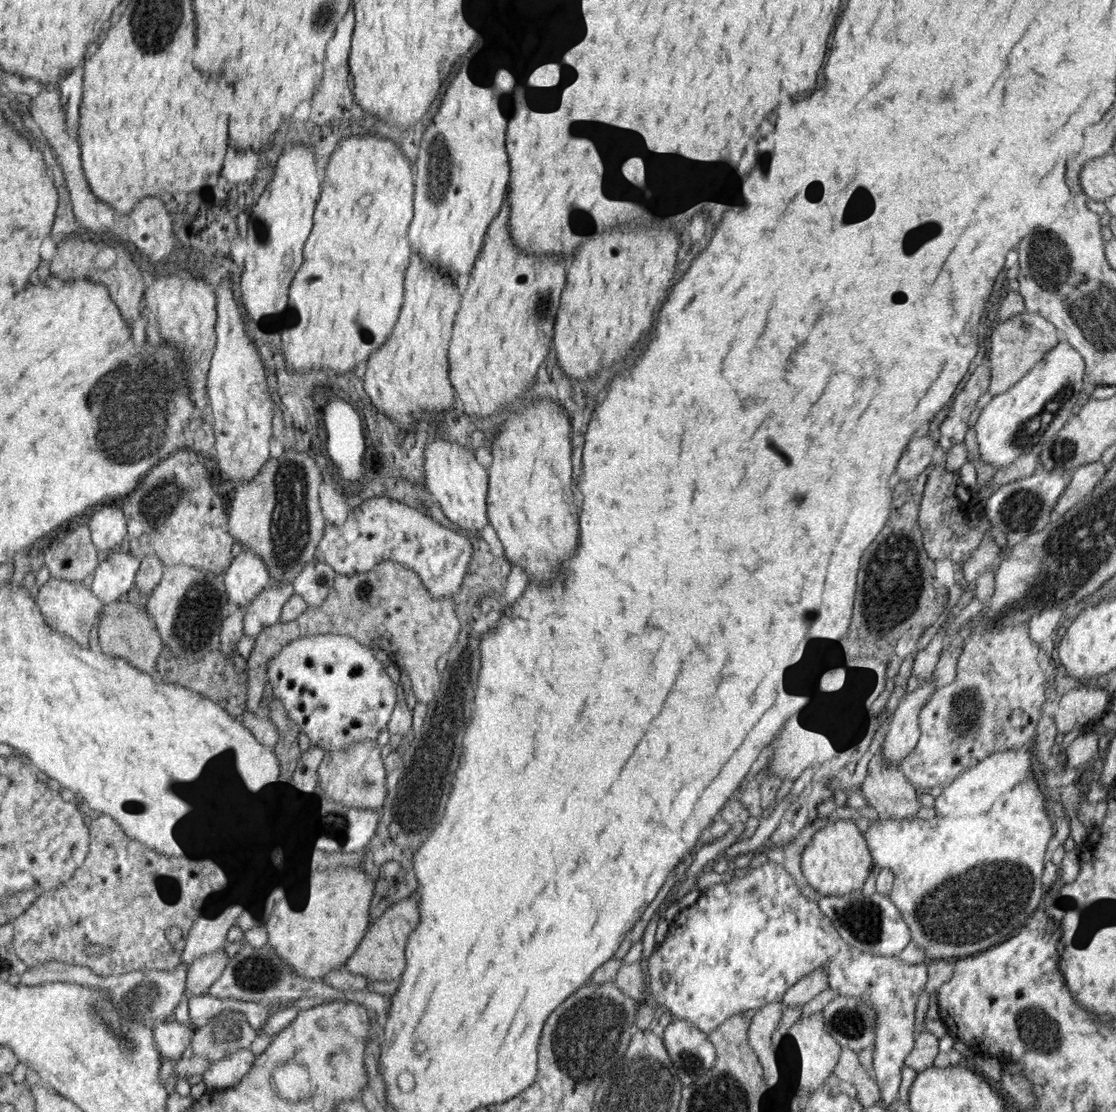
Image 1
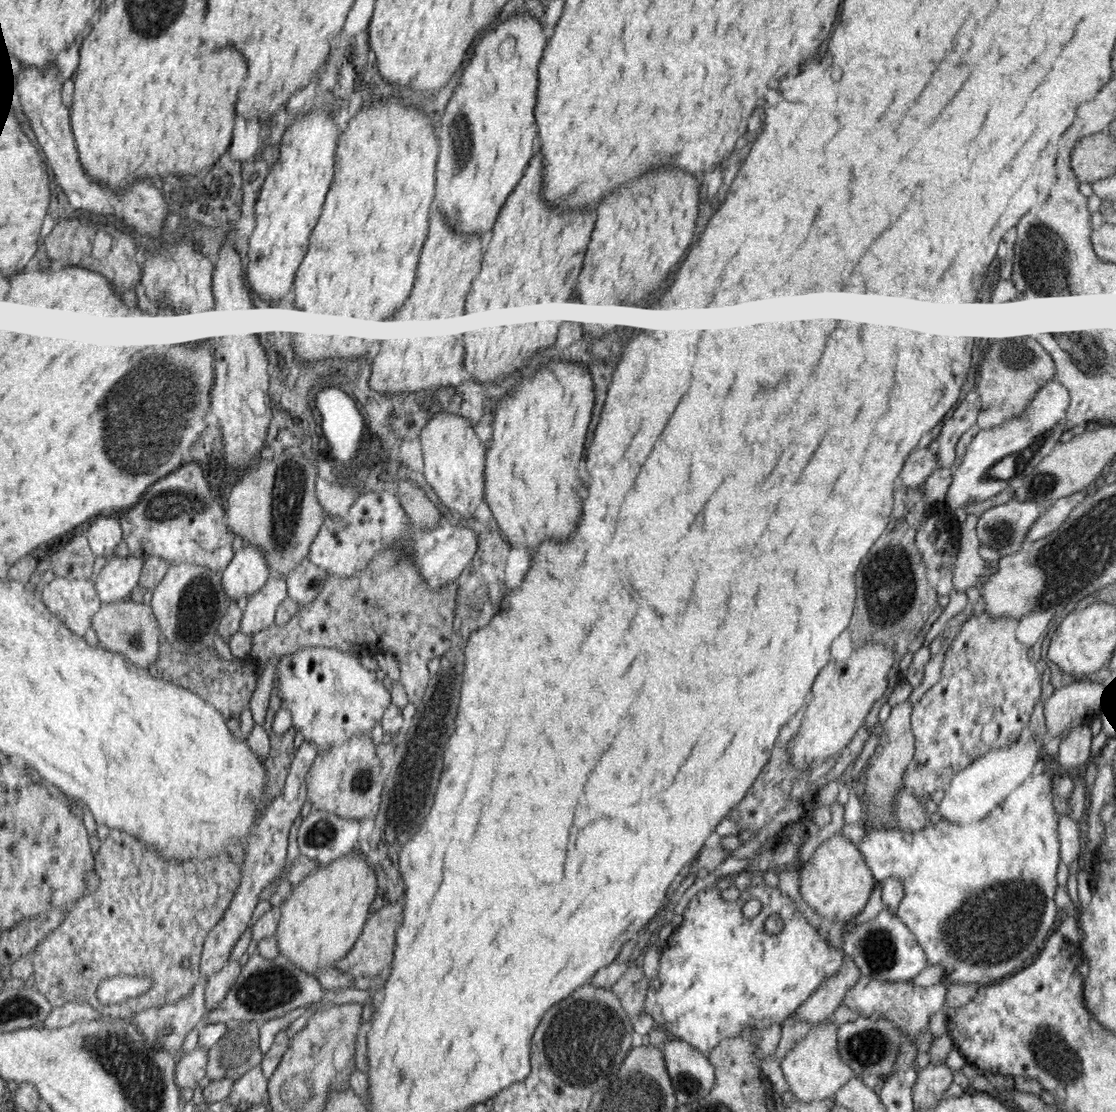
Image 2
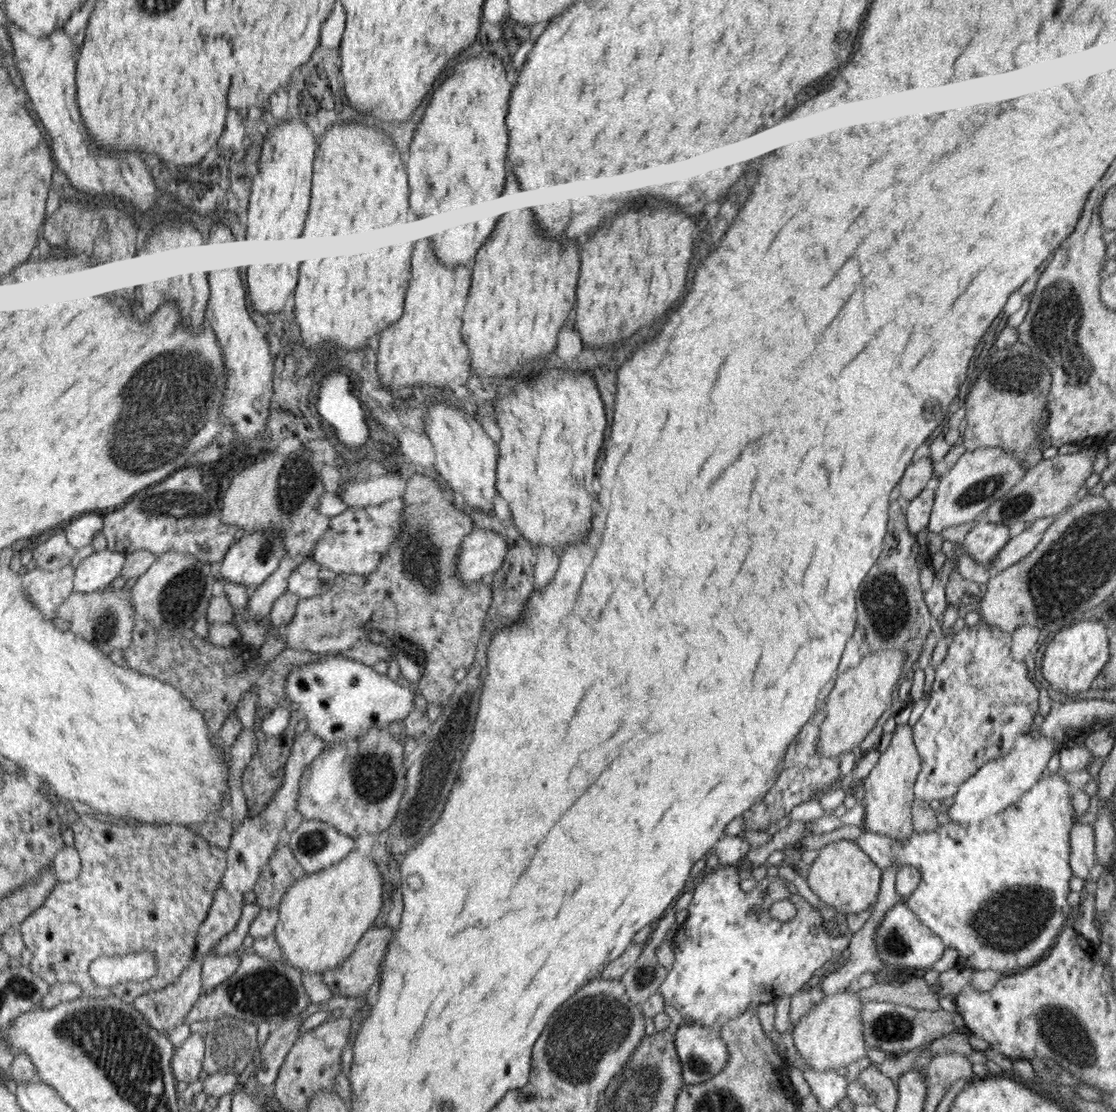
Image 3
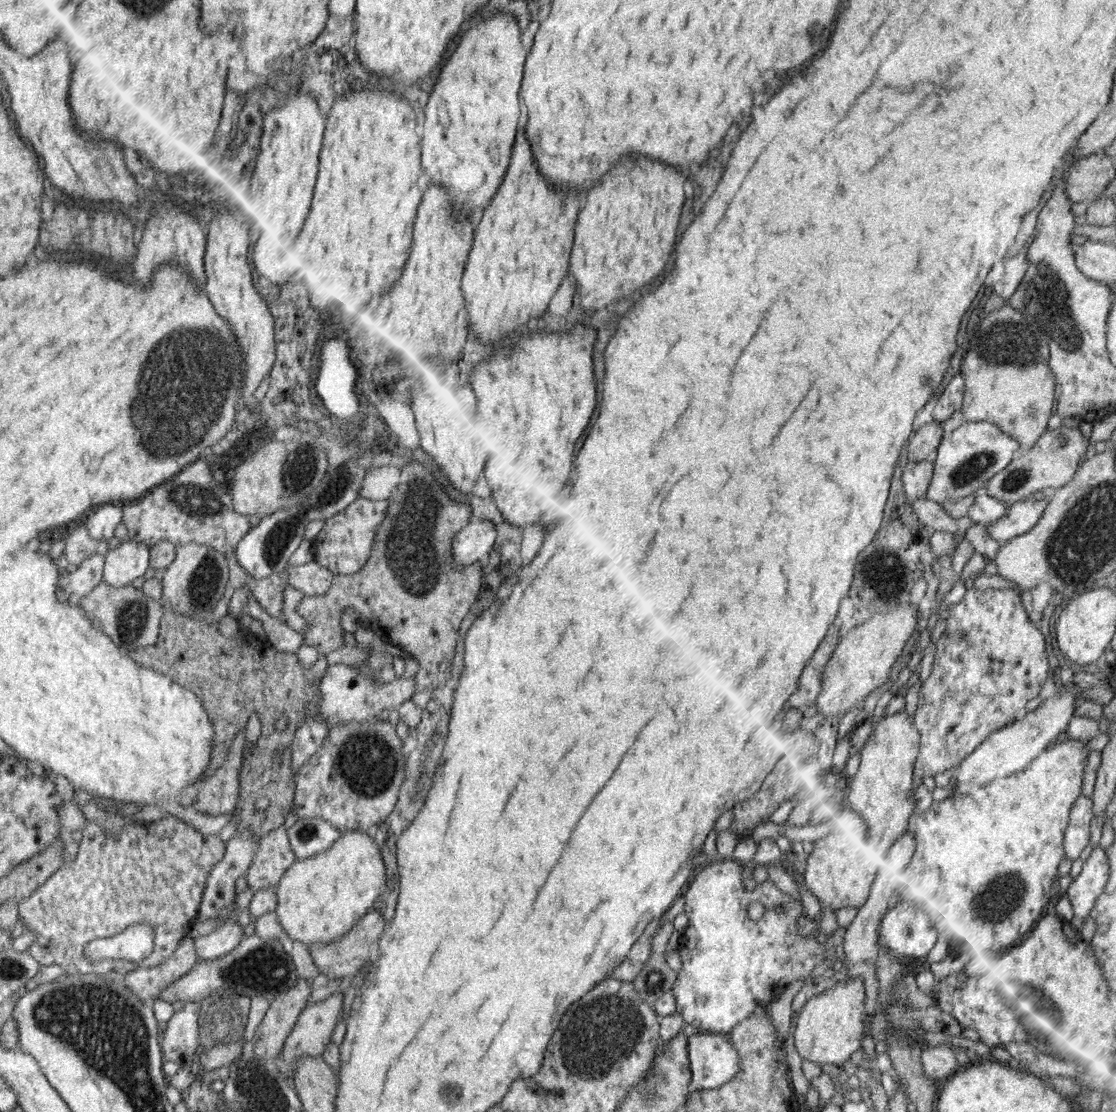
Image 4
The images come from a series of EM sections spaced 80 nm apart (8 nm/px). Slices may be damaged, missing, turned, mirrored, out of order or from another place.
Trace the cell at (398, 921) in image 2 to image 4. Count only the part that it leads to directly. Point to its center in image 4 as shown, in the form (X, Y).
(341, 959)

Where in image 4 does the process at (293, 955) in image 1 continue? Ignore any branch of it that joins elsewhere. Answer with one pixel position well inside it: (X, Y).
(320, 899)

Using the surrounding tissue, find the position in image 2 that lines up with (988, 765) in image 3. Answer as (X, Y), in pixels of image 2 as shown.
(986, 751)

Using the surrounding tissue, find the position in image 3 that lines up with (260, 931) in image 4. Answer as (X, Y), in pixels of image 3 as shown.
(263, 949)

